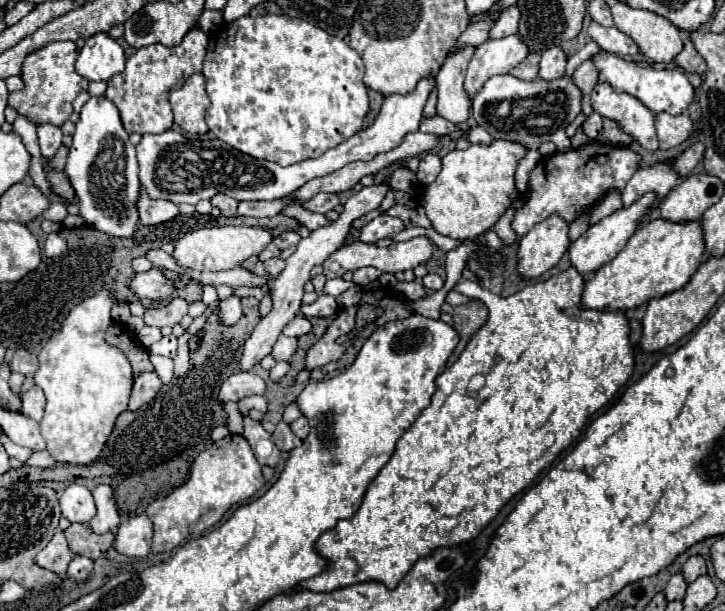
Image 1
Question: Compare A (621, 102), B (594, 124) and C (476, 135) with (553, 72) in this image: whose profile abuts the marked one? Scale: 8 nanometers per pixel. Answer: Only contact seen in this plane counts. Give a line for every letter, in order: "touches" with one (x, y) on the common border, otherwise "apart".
A: apart
B: apart
C: apart

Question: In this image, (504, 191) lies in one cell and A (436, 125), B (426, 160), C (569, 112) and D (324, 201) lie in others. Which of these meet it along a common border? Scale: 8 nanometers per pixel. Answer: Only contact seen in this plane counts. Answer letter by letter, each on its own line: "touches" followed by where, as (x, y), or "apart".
A: apart
B: touches (437, 175)
C: touches (513, 142)
D: apart

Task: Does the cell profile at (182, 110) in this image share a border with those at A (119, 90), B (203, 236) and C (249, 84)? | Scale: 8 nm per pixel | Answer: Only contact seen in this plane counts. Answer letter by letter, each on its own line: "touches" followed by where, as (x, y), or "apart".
A: touches (175, 89)
B: apart
C: touches (207, 98)

